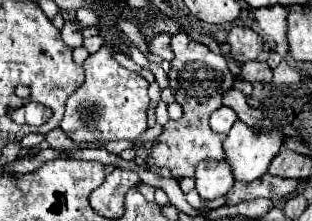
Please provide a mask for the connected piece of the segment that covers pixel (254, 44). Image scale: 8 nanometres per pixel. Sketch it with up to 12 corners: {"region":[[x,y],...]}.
{"region":[[246,26],[228,32],[238,62],[258,58],[264,40]]}

